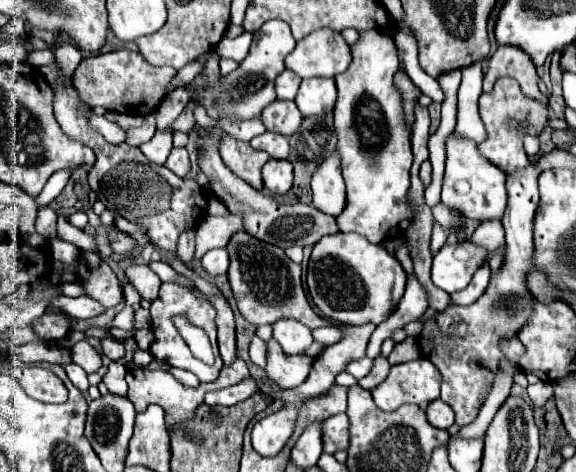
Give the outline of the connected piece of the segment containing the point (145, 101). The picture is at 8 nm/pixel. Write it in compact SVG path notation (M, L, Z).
M118 50L118 52L110 52L110 54L98 54L98 56L90 56L84 58L76 72L74 72L74 88L78 90L82 102L86 102L90 108L94 106L102 106L108 112L120 112L120 114L128 114L128 108L132 110L146 110L152 112L162 98L168 94L170 84L176 76L176 70L170 66L162 66L156 68L152 64L146 64L146 60L132 50Z

